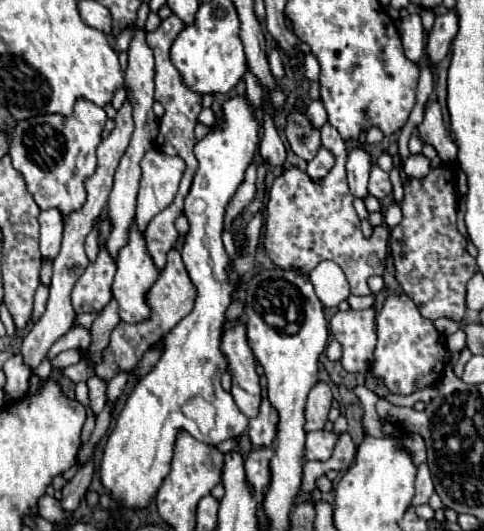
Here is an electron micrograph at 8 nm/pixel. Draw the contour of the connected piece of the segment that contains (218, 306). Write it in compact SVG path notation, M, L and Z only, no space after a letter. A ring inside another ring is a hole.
M239 96L225 102L223 116L225 120L221 120L215 130L195 146L199 170L185 198L185 216L191 228L187 232L181 254L189 278L197 288L195 308L155 344L161 348L161 358L155 368L137 382L105 444L99 470L101 482L107 490L111 490L113 498L121 504L121 510L149 506L163 478L169 474L173 444L179 430L191 428L191 436L211 446L217 446L227 438L241 436L247 430L249 418L235 406L233 396L221 388L221 376L227 370L227 360L219 350L219 344L225 310L237 290L237 284L227 280L225 266L229 258L223 248L221 234L225 208L243 182L245 170L251 164L253 152L257 150L259 122L251 114L251 104ZM193 396L205 398L217 410L217 426L207 434L199 430L192 418L181 412L181 406Z

